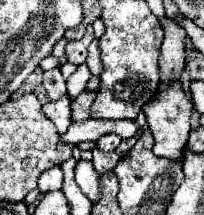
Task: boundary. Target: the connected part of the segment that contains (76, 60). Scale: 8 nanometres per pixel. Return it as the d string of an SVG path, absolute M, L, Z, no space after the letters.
M87 26L87 32L81 40L69 40L65 46L65 58L71 64L83 64L87 58L87 46L93 40L93 28Z

